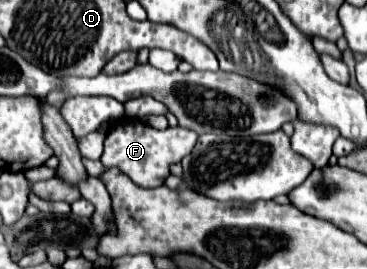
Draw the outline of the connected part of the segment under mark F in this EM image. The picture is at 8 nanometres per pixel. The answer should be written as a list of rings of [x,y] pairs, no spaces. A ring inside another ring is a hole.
[[[122,118],[112,124],[106,142],[104,142],[104,154],[102,154],[102,164],[106,168],[120,168],[124,174],[128,174],[138,186],[144,188],[156,188],[162,186],[164,180],[170,176],[170,166],[182,162],[186,154],[194,148],[198,140],[198,134],[192,130],[186,130],[182,126],[168,126],[166,130],[156,130],[148,126],[142,120],[136,118]]]

